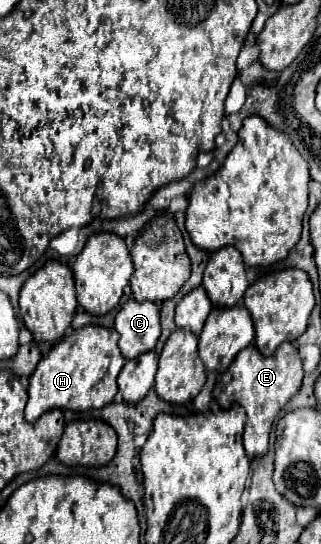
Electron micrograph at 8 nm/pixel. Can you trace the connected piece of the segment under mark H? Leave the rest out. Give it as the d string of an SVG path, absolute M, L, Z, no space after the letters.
M82 326L78 330L68 332L60 342L54 342L50 352L38 362L34 374L30 376L28 384L28 404L26 404L26 420L32 424L36 422L44 412L52 408L60 410L90 410L90 408L102 408L104 404L110 404L118 392L116 378L124 366L124 356L118 350L118 332L108 330L102 326Z

